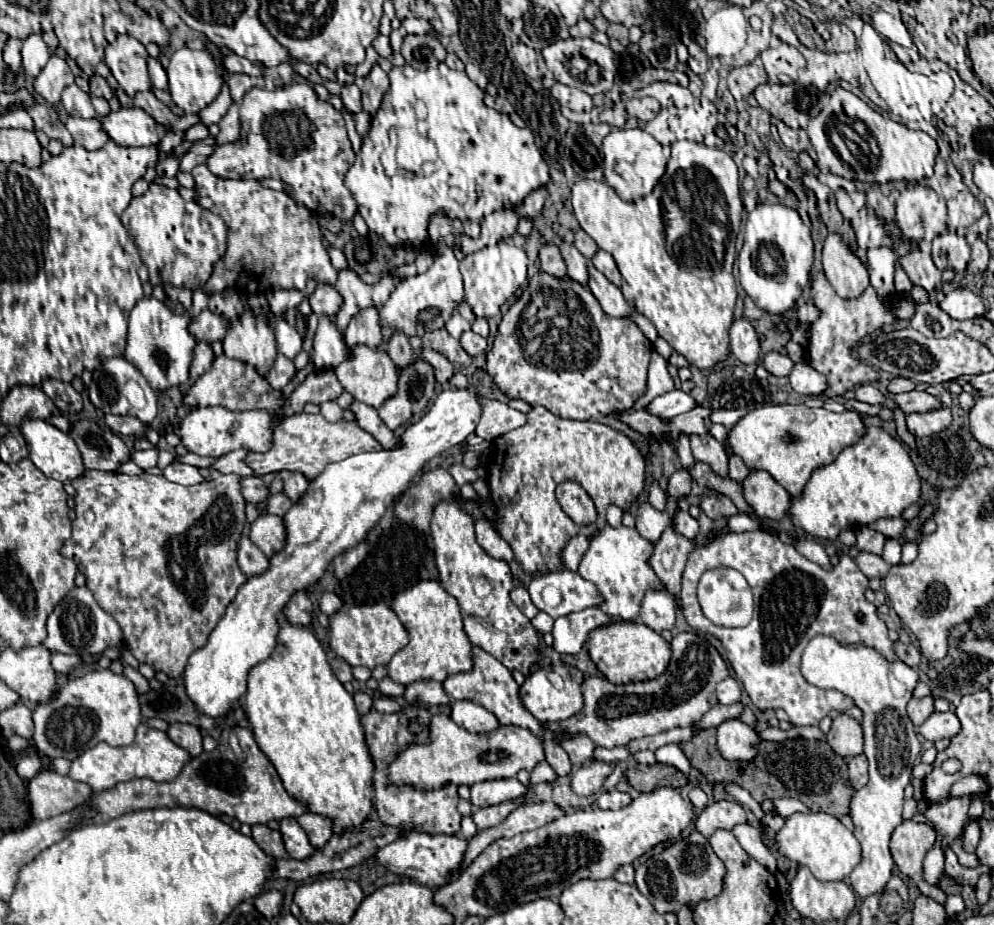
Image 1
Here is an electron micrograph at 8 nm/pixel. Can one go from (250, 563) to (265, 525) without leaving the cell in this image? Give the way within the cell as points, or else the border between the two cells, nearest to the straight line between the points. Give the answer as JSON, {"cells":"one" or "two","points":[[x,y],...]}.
{"cells":"two","points":[[247,530],[251,541],[270,558]]}

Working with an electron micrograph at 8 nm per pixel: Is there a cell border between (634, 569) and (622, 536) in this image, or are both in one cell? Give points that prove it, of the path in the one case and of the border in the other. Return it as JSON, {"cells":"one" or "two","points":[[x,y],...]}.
{"cells":"one","points":[[626,553]]}

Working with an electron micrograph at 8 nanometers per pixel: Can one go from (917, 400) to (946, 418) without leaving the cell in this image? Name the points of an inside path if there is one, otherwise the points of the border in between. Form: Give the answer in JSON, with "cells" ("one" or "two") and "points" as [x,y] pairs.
{"cells":"two","points":[[906,414],[926,413],[927,411],[932,411],[933,409],[938,409],[942,406]]}

